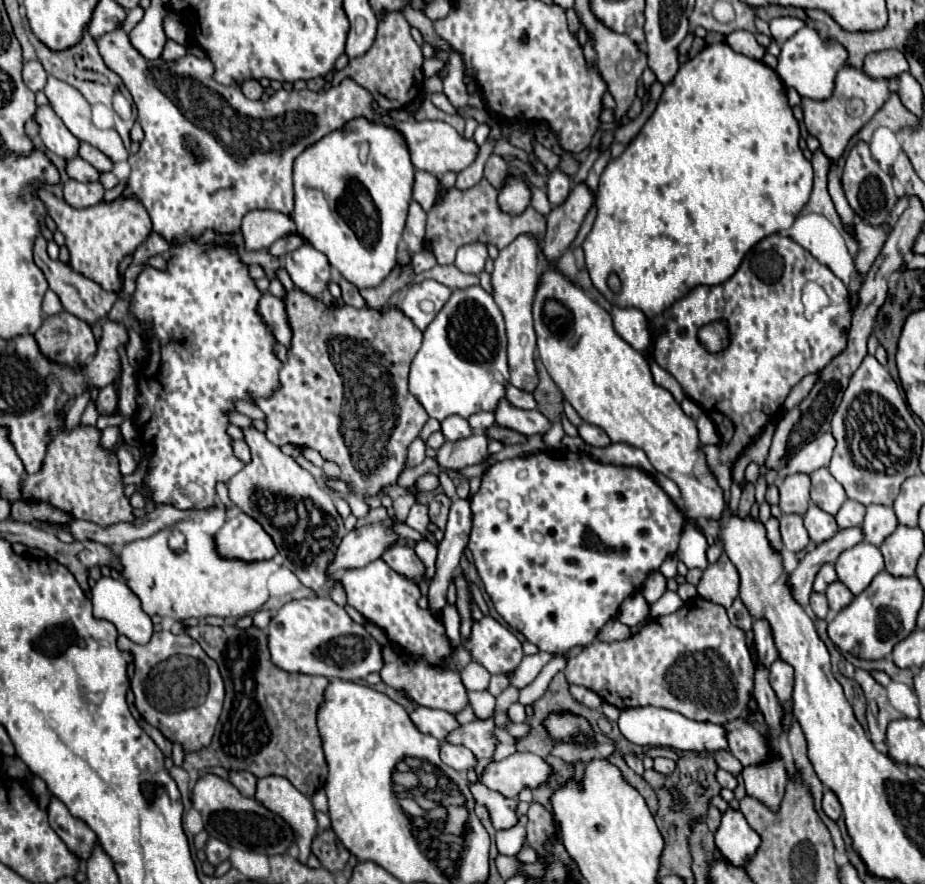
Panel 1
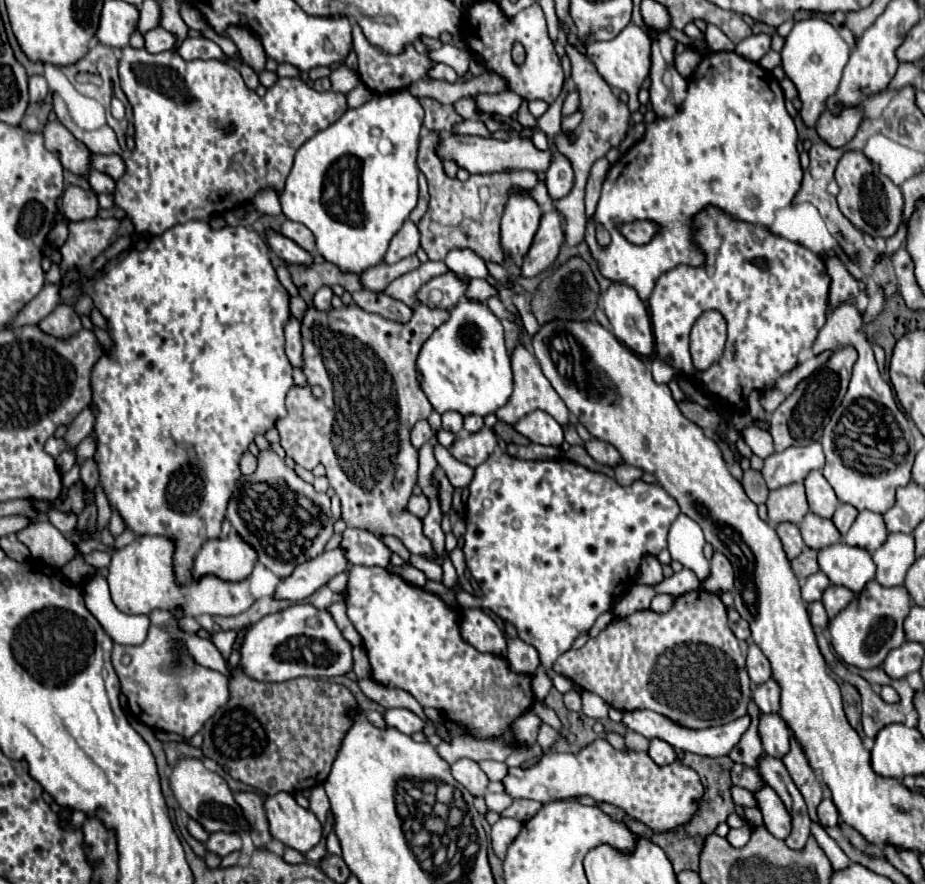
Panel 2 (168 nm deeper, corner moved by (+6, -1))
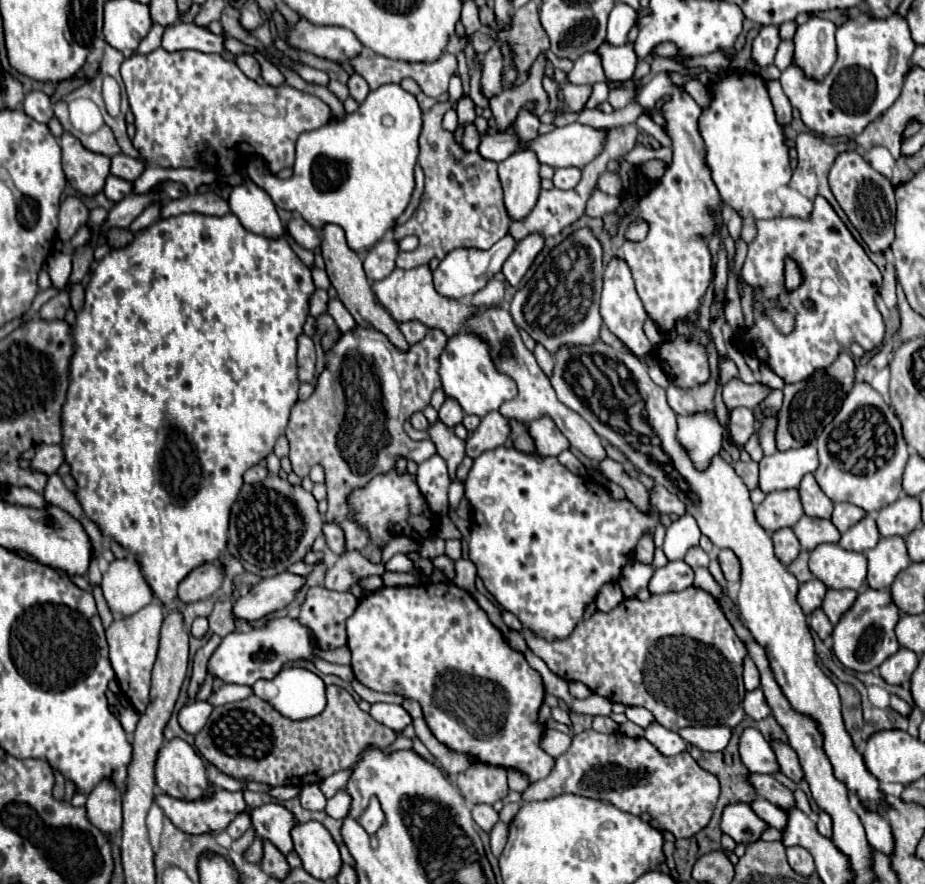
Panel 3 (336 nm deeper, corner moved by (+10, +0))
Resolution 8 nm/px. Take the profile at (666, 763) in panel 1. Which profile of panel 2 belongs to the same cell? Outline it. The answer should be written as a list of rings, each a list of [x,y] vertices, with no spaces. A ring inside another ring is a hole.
[[[652,739],[652,741],[650,741],[648,755],[650,755],[658,765],[668,765],[668,763],[674,763],[674,761],[678,759],[678,751],[676,751],[670,743],[664,743],[662,739]]]

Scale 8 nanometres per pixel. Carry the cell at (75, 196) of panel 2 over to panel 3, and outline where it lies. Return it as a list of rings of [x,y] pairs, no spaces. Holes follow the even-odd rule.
[[[68,196],[62,206],[60,206],[60,226],[58,226],[58,236],[62,242],[68,242],[80,226],[88,222],[90,210],[86,208],[84,200],[78,196]]]

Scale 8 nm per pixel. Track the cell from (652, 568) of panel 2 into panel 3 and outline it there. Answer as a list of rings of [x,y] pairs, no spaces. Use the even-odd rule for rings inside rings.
[[[646,534],[644,538],[640,538],[636,546],[636,560],[642,564],[652,564],[652,558],[654,558],[654,542],[652,534]]]

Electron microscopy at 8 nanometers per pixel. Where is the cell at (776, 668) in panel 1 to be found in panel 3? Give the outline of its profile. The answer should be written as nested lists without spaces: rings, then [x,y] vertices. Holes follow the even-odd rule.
[[[756,688],[756,690],[752,690],[752,692],[746,692],[744,710],[746,710],[746,714],[748,714],[750,718],[754,718],[754,720],[762,720],[762,718],[766,718],[766,716],[772,712],[772,708],[770,708],[768,702],[766,702],[766,696],[764,696],[762,688]]]

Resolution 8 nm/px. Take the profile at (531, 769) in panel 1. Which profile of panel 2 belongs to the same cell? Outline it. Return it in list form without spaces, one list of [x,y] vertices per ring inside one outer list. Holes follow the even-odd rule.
[[[594,739],[576,755],[546,753],[542,761],[530,769],[512,767],[504,779],[504,787],[514,799],[534,799],[538,803],[590,795],[596,801],[624,809],[630,817],[646,823],[654,833],[668,833],[686,825],[704,797],[704,785],[692,767],[680,761],[660,767],[646,751],[616,751],[606,739]]]

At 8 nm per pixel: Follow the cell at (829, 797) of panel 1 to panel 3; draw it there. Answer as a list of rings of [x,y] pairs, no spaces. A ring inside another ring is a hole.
[[[820,812],[816,820],[818,820],[818,822],[816,822],[816,824],[818,824],[818,832],[820,832],[822,836],[826,836],[826,838],[832,838],[832,818],[830,818],[830,814]]]

